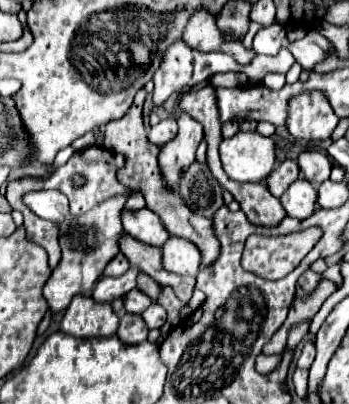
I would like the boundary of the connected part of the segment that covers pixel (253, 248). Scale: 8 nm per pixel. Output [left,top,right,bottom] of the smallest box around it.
[241,228,321,280]

